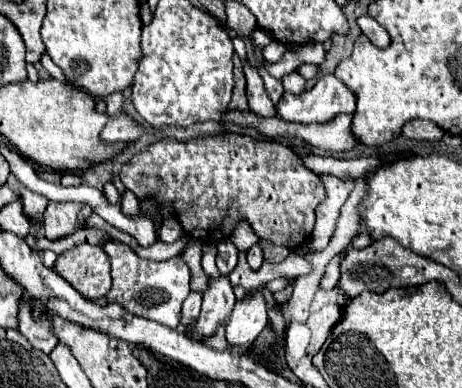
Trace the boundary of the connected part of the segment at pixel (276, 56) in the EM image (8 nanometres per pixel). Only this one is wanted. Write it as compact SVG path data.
M272 42L272 44L268 44L268 46L264 48L262 54L264 54L264 59L268 60L268 62L278 62L278 60L282 60L284 52L286 52L286 46L284 46L284 44Z

